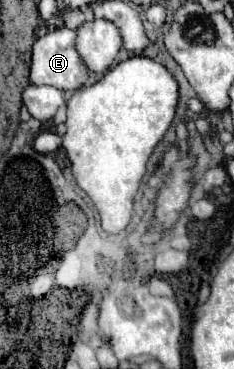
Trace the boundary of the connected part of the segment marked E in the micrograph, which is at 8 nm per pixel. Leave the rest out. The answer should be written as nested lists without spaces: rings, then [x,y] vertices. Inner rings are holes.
[[[55,29],[51,33],[41,35],[33,45],[33,61],[31,61],[31,83],[33,85],[51,85],[61,91],[77,91],[89,79],[89,69],[83,65],[79,51],[75,49],[75,31],[73,29]]]

